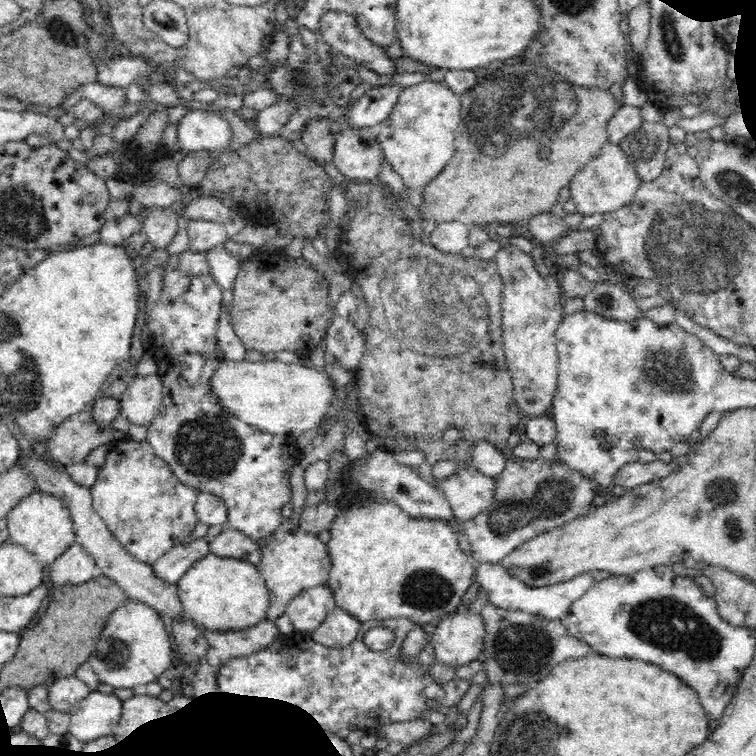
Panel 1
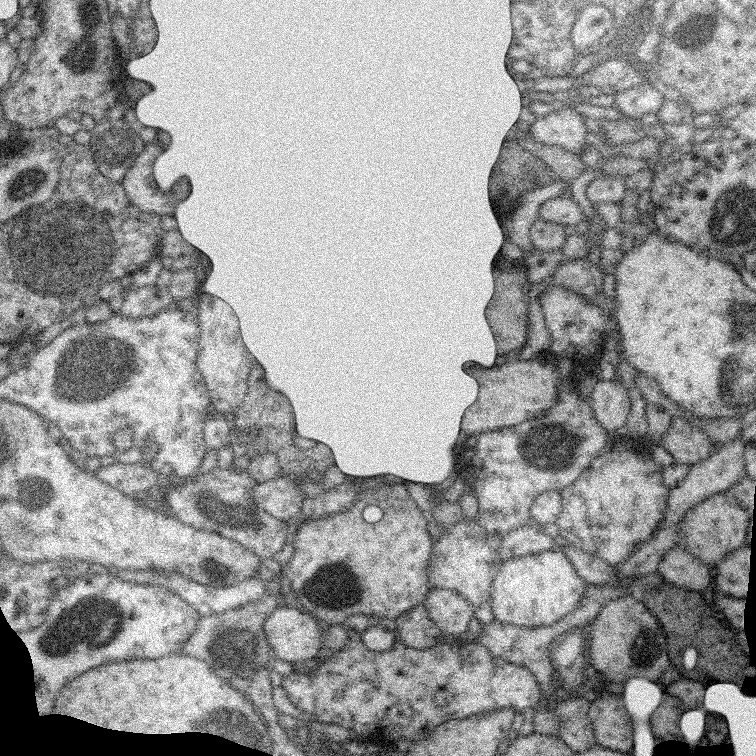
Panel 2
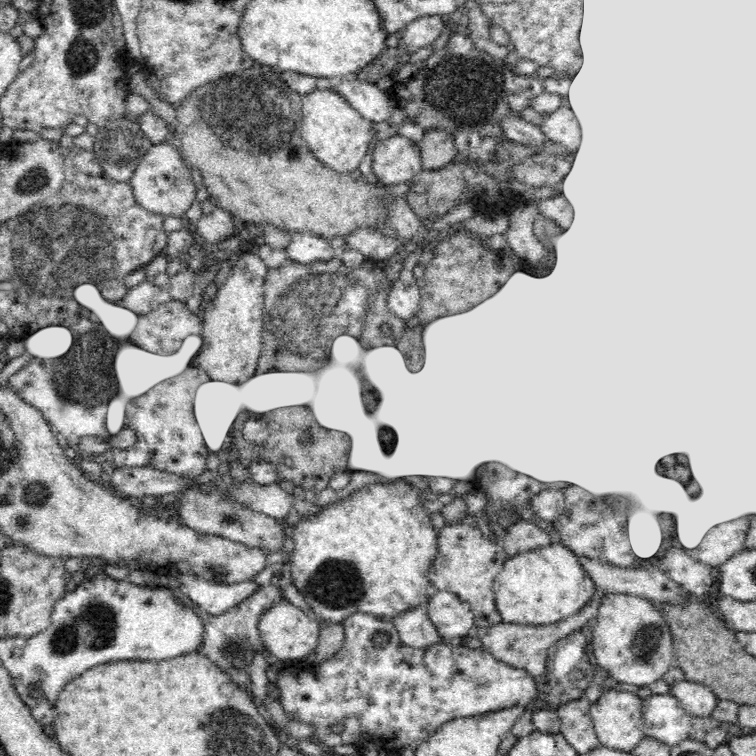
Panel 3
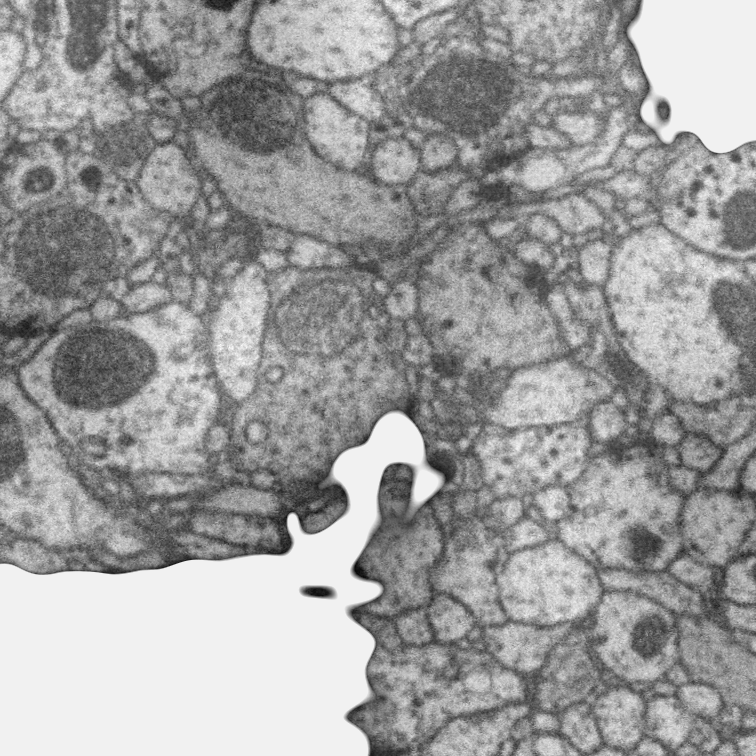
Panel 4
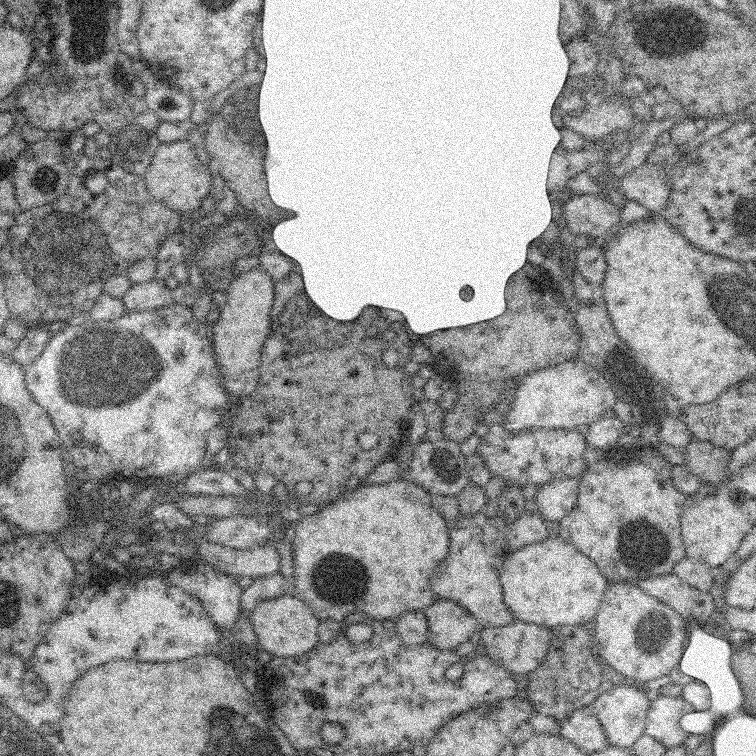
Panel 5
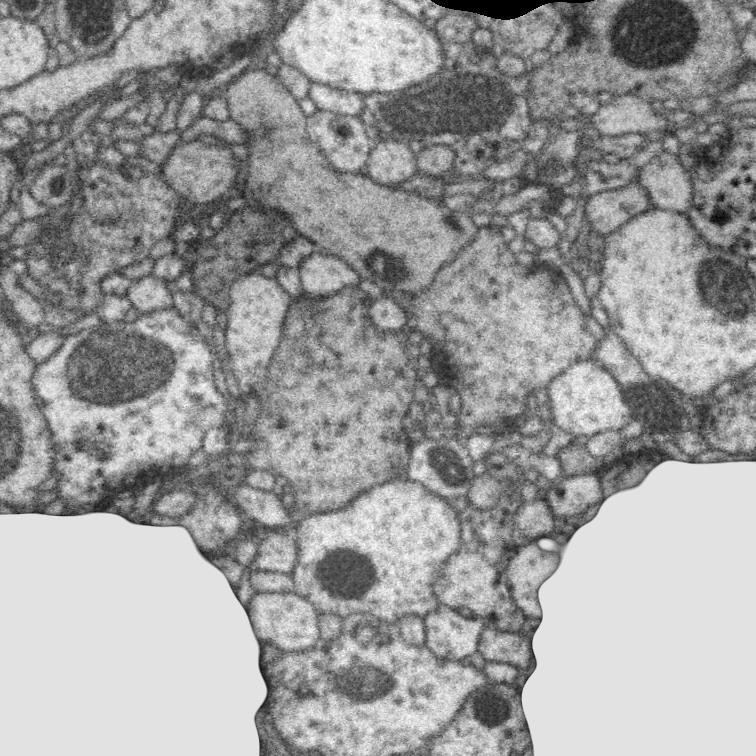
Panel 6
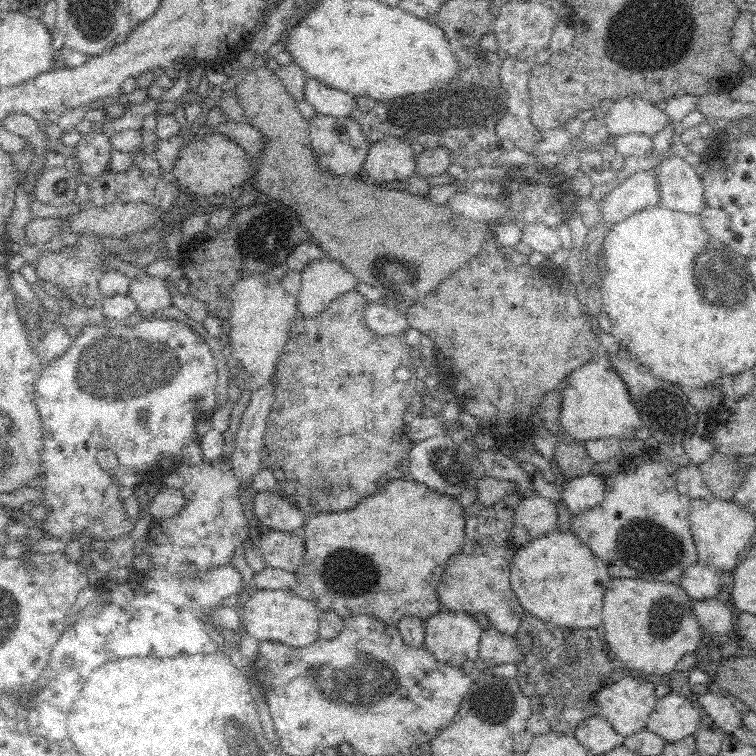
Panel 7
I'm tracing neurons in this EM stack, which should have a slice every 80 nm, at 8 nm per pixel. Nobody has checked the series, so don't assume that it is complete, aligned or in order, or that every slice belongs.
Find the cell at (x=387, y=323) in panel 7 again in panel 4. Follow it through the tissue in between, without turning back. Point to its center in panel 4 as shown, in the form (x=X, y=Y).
(x=402, y=303)

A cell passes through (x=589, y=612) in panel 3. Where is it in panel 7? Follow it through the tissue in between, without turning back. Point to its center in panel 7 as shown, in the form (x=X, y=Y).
(x=496, y=649)

